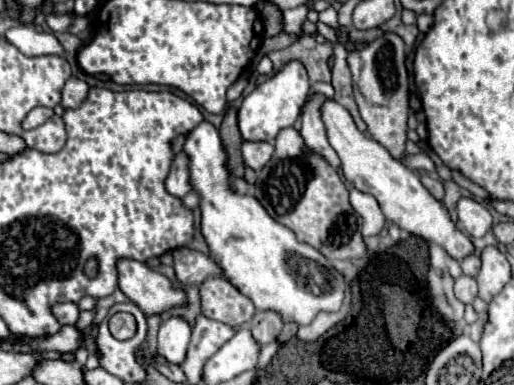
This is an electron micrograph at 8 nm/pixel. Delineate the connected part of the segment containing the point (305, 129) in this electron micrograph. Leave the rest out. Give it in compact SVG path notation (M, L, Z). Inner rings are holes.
M315 93L309 97L305 109L303 109L303 127L301 127L301 137L305 139L307 149L313 149L315 153L319 153L325 157L329 164L339 170L340 159L335 150L329 145L327 141L327 133L325 133L325 125L321 119L321 107L327 101L327 97L323 93Z

